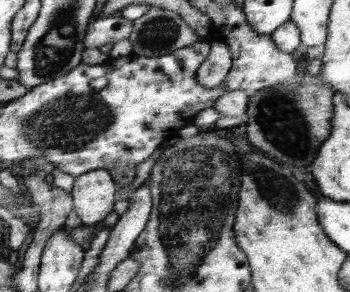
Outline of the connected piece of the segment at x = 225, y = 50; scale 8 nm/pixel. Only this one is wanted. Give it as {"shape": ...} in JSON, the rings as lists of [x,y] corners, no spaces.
{"shape":[[[211,38],[212,51],[198,71],[198,81],[207,89],[218,87],[228,75],[233,61],[230,46],[220,39]]]}

